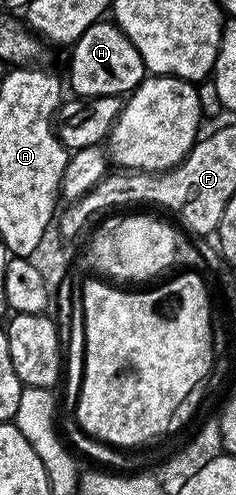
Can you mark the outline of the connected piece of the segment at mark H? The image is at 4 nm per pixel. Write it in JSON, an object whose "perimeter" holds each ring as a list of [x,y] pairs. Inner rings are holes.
{"perimeter":[[[101,22],[90,26],[82,38],[71,45],[72,61],[68,64],[68,80],[77,97],[119,96],[132,93],[146,77],[146,69],[142,62],[142,54],[122,34],[122,30],[114,22]]]}

